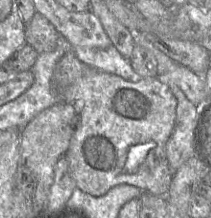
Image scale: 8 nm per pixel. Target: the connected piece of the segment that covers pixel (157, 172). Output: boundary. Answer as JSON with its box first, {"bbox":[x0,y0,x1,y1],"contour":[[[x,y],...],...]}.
{"bbox":[55,51,177,197],"contour":[[[69,51],[58,61],[55,68],[55,86],[60,102],[72,105],[77,113],[77,126],[66,151],[70,173],[76,188],[91,196],[99,197],[111,188],[128,184],[159,197],[166,197],[173,178],[166,156],[166,144],[175,122],[177,99],[168,85],[157,77],[140,78],[136,82],[103,72],[81,62]]]}

